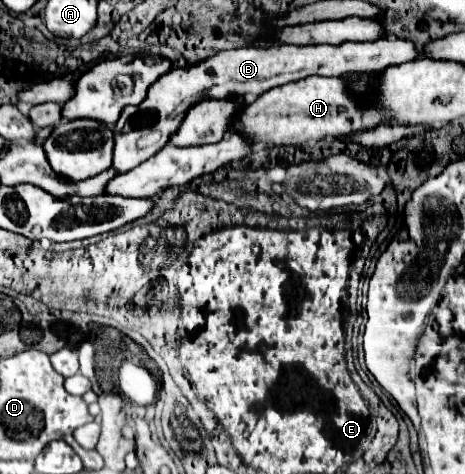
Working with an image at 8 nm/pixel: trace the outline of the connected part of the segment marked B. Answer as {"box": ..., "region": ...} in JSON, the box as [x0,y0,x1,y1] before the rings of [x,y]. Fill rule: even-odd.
{"box":[112,33,420,173],"region":[[[388,33],[386,39],[380,41],[372,41],[372,43],[342,43],[342,45],[308,45],[308,47],[298,47],[298,45],[282,45],[282,47],[270,47],[270,49],[230,49],[230,51],[220,51],[200,63],[194,63],[190,67],[178,67],[172,69],[164,75],[160,75],[148,89],[146,99],[136,105],[136,107],[126,107],[114,127],[114,161],[112,167],[116,167],[120,173],[134,169],[138,163],[150,159],[154,153],[158,153],[170,139],[172,133],[176,133],[180,121],[184,119],[186,111],[196,105],[202,99],[226,99],[228,95],[240,93],[246,97],[248,103],[252,103],[258,95],[266,93],[272,87],[278,85],[286,85],[292,81],[302,81],[310,75],[320,75],[320,77],[340,77],[342,73],[348,71],[380,71],[380,69],[388,69],[392,65],[400,65],[400,63],[408,63],[418,59],[418,51],[420,45],[414,43],[412,39],[402,39],[394,33]]]}

